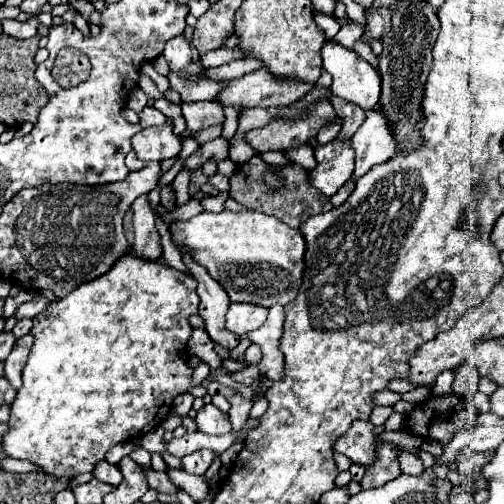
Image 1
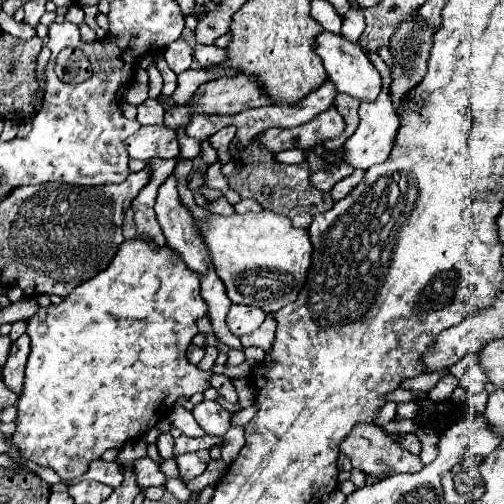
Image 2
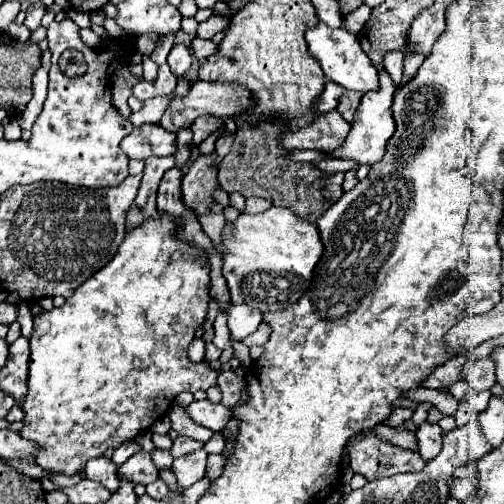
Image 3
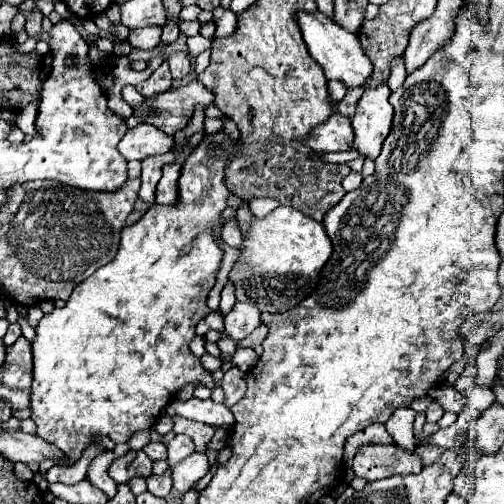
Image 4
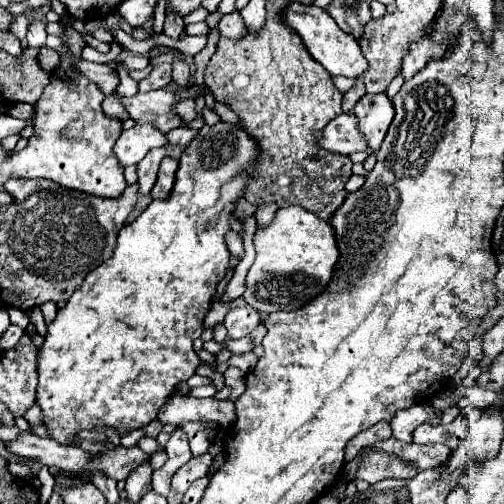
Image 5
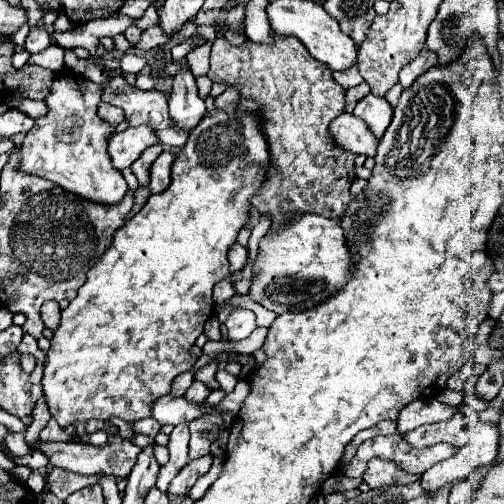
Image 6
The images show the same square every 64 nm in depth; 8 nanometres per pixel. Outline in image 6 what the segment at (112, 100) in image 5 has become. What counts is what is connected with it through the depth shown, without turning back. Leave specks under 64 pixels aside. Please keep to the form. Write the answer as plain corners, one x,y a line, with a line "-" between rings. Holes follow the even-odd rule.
100,102
98,114
108,124
120,124
125,120
125,114
121,108
106,104
106,102

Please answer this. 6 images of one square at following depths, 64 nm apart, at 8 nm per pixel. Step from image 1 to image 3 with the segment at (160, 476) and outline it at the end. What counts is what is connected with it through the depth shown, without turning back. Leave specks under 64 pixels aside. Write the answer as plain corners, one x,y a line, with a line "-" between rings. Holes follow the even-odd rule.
138,452
120,466
120,478
146,486
146,484
158,480
158,468
154,466
148,452

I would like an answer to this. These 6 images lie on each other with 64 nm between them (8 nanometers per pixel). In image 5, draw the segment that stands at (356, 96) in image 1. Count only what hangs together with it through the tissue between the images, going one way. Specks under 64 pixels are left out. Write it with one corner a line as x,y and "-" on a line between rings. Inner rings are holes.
290,4
284,12
284,22
300,34
300,38
302,38
304,46
308,48
308,52
312,54
312,58
316,62
320,62
330,76
360,78
364,74
364,70
368,68
368,60
364,58
358,40
354,36
342,32
340,28
336,28
336,22
332,20
332,16
328,16
326,10
322,10
318,6

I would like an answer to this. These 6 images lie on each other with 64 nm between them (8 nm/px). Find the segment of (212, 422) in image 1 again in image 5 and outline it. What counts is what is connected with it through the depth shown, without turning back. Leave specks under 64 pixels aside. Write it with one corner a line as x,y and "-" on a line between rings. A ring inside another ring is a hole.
174,394
170,400
160,408
158,420
162,424
182,424
190,420
202,420
202,422
216,422
222,428
230,428
234,424
234,402
230,400
216,400
216,398
192,398

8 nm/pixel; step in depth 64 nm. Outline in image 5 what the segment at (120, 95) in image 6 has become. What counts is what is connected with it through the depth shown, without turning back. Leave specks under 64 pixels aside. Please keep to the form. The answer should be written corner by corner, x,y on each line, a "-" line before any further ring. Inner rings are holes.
190,84
188,88
180,88
176,92
170,92
170,90
154,90
148,94
138,92
134,98
120,98
120,100
136,124
150,122
162,134
166,134
174,128
184,126
184,120
176,114
174,106
184,98
198,98
202,94
206,94
204,88

